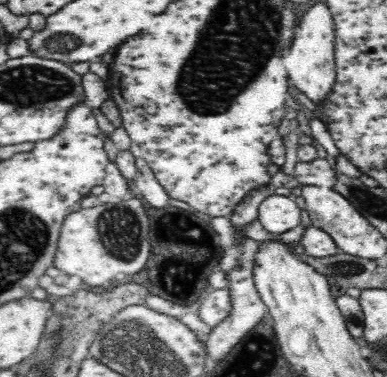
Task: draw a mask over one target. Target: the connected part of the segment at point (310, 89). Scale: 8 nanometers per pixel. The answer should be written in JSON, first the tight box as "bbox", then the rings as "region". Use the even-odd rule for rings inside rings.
{"bbox":[286,2,335,106],"region":[[[317,2],[299,18],[290,48],[286,52],[286,70],[292,87],[304,93],[320,106],[335,83],[335,28],[332,13],[326,3]]]}

